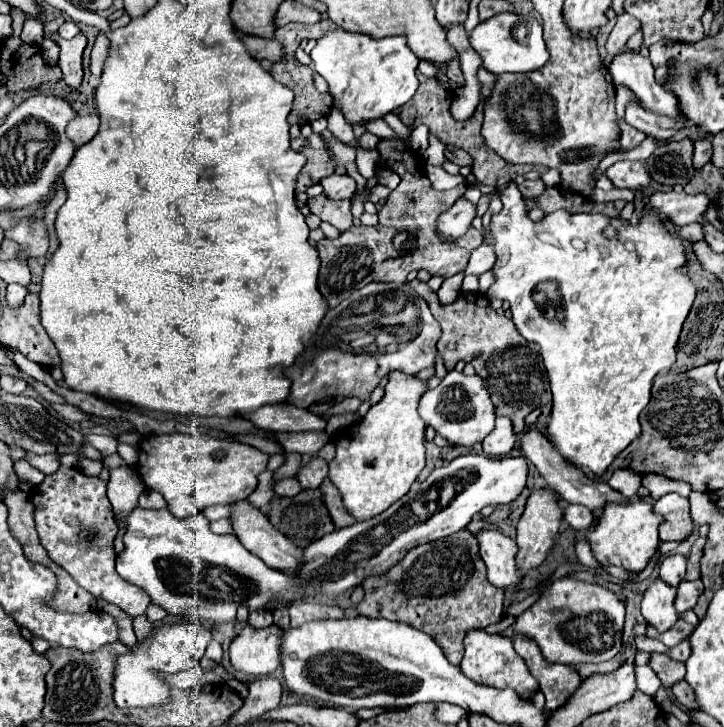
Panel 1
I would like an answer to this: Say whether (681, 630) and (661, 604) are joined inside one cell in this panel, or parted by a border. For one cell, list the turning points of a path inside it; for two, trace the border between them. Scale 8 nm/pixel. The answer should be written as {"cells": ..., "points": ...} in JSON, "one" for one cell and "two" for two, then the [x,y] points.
{"cells":"two","points":[[647,625],[654,626],[659,632],[663,633],[667,632],[667,630],[670,630],[677,623],[677,620],[680,617]]}

